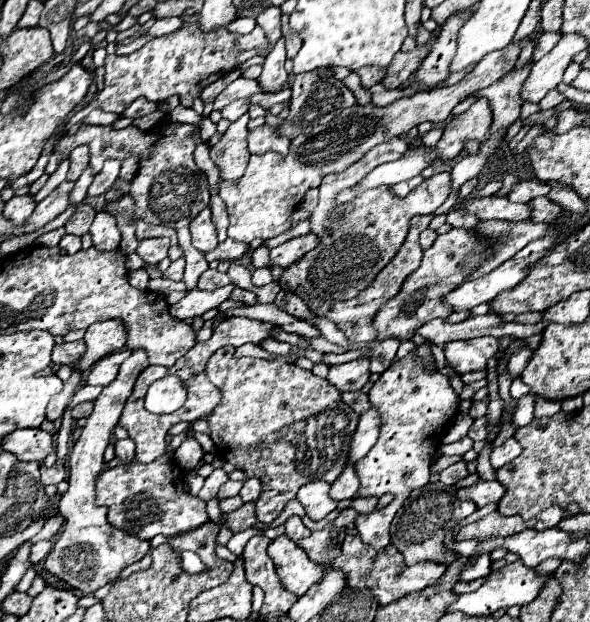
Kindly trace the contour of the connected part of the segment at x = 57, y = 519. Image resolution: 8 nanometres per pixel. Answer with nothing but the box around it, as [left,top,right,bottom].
[31,514,63,544]

